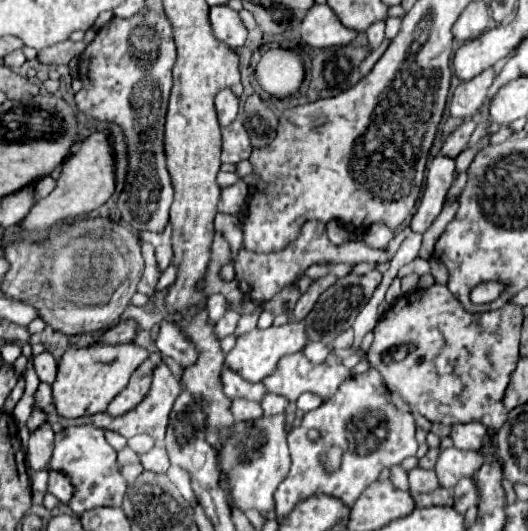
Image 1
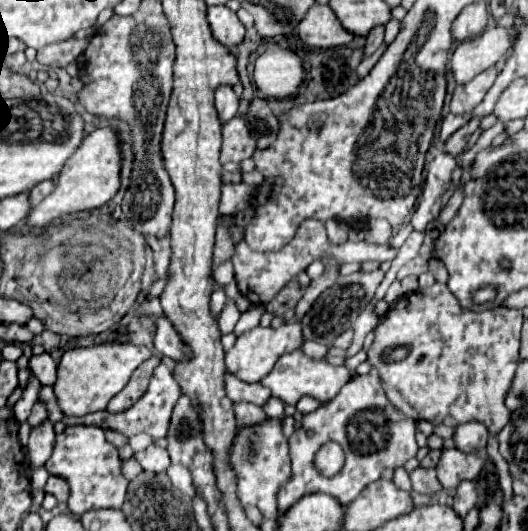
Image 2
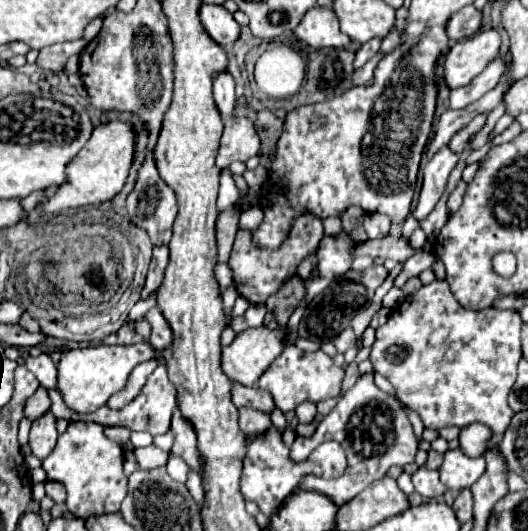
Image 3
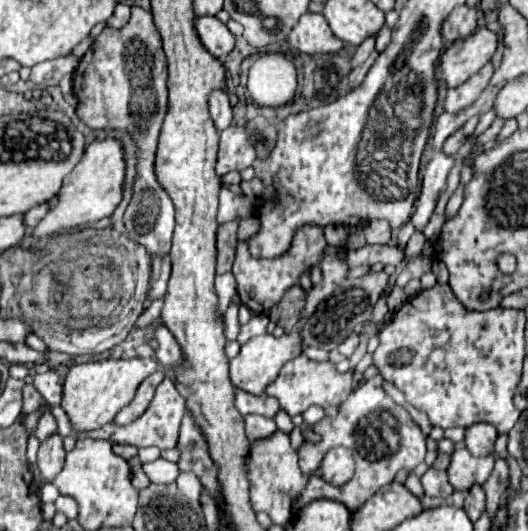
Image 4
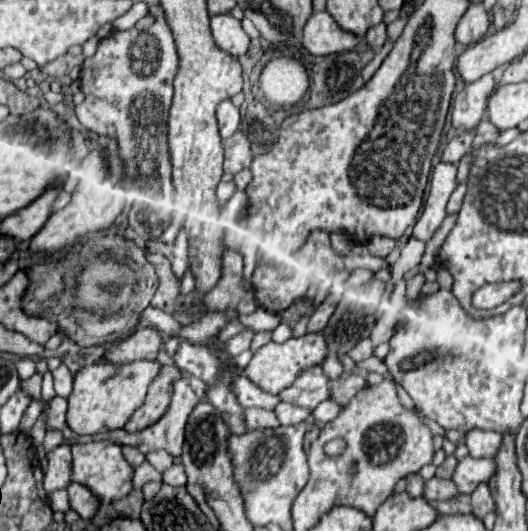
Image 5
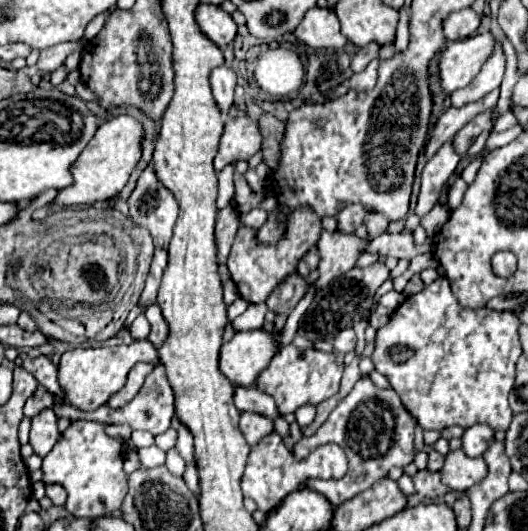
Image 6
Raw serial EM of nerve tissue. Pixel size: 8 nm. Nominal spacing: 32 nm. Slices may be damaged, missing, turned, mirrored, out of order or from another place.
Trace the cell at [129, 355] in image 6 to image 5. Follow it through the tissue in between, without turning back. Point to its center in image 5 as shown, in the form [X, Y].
[104, 396]

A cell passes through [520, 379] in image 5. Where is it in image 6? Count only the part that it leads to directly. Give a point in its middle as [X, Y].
[453, 366]

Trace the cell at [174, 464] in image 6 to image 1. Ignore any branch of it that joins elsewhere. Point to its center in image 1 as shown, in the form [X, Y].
[180, 477]

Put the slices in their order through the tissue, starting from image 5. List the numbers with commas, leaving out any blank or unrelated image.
5, 1, 2, 4, 3, 6

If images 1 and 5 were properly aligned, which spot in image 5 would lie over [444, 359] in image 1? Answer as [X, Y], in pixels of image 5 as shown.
[461, 368]

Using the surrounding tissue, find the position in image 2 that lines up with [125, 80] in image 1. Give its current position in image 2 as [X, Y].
[125, 80]

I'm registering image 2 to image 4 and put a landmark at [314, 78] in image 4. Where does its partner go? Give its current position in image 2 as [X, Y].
[320, 71]

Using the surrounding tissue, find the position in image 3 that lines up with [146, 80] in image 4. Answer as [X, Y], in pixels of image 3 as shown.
[152, 67]

